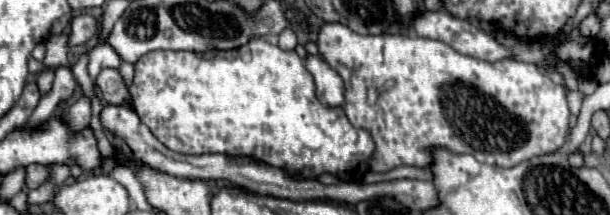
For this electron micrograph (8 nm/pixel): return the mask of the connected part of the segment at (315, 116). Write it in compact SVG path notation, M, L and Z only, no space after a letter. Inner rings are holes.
M251 38L251 42L235 50L207 50L203 54L173 50L147 52L135 64L131 106L151 134L173 152L193 156L249 156L277 168L299 172L305 178L317 178L329 172L347 182L361 182L375 150L371 134L353 128L341 108L323 108L315 96L313 76L297 52L281 50L265 38Z

